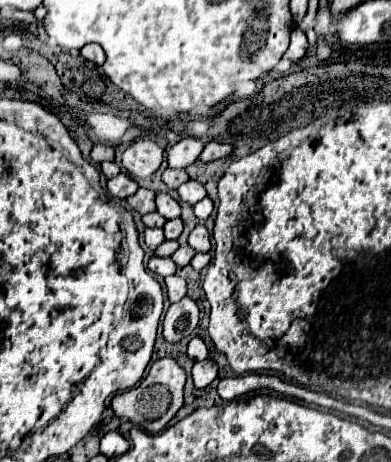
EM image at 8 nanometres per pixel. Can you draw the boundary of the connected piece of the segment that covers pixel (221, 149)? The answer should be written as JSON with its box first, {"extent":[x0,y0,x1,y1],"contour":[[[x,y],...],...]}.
{"extent":[199,141,233,163],"contour":[[[211,141],[211,143],[207,143],[205,149],[201,151],[199,159],[201,159],[203,163],[209,163],[209,161],[215,161],[215,159],[223,159],[223,157],[227,157],[231,151],[233,151],[231,145],[223,145],[223,143]]]}

